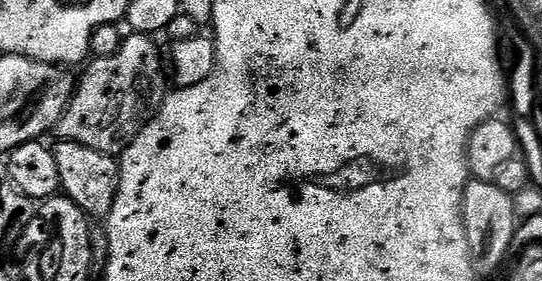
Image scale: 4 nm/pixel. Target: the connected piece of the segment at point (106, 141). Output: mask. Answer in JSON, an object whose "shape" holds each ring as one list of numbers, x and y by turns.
{"shape":[[130,34,123,39,122,48,116,54,89,61,90,69,83,74,82,80,80,76,74,89,74,97,70,99,70,105,66,107,58,120,56,127,58,140,80,142,80,146,92,146,92,150,100,150,115,158,121,157,130,143,137,138,138,131,150,119,152,106,163,99,162,87,165,86,166,80,168,84,167,69,166,72,162,69,164,52,158,49,158,44,154,40,157,39,150,34]]}

